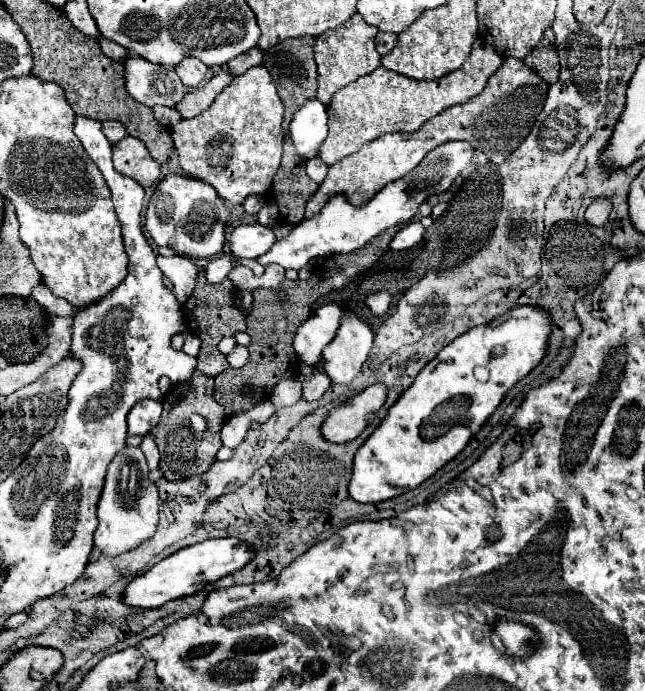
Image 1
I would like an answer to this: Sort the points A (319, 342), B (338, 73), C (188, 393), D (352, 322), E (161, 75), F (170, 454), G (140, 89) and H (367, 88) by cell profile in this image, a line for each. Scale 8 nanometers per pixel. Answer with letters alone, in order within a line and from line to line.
A
B
C F
D
E G
H

